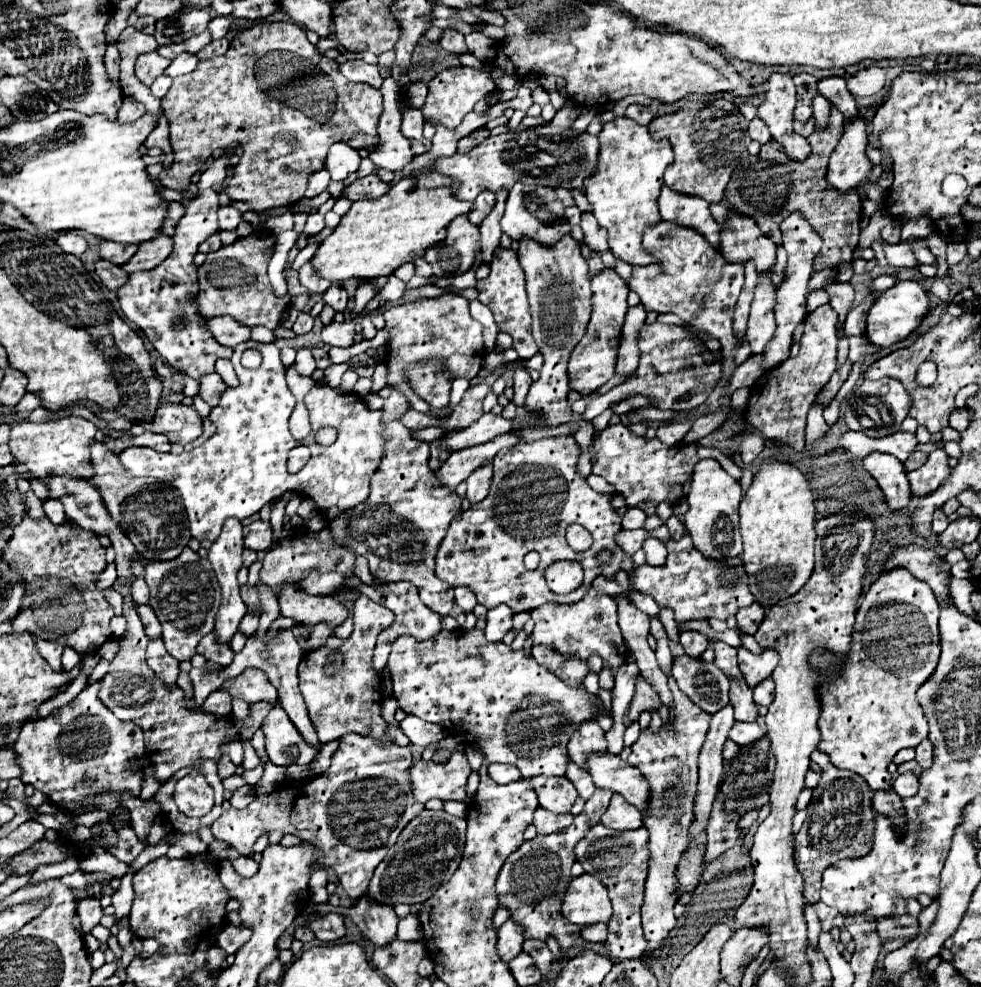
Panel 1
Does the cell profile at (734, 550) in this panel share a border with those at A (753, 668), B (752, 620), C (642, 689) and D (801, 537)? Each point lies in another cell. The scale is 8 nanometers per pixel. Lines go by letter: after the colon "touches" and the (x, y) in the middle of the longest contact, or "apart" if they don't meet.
A: apart
B: apart
C: apart
D: touches (738, 527)

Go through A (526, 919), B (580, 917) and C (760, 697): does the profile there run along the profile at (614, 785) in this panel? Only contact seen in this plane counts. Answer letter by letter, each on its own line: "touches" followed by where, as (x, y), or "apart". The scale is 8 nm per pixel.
A: touches (605, 789)
B: apart
C: apart

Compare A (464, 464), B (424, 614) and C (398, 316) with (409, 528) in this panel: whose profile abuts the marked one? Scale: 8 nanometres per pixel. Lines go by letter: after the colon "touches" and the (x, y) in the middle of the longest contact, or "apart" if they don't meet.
A: touches (441, 482)
B: touches (418, 594)
C: touches (403, 395)

